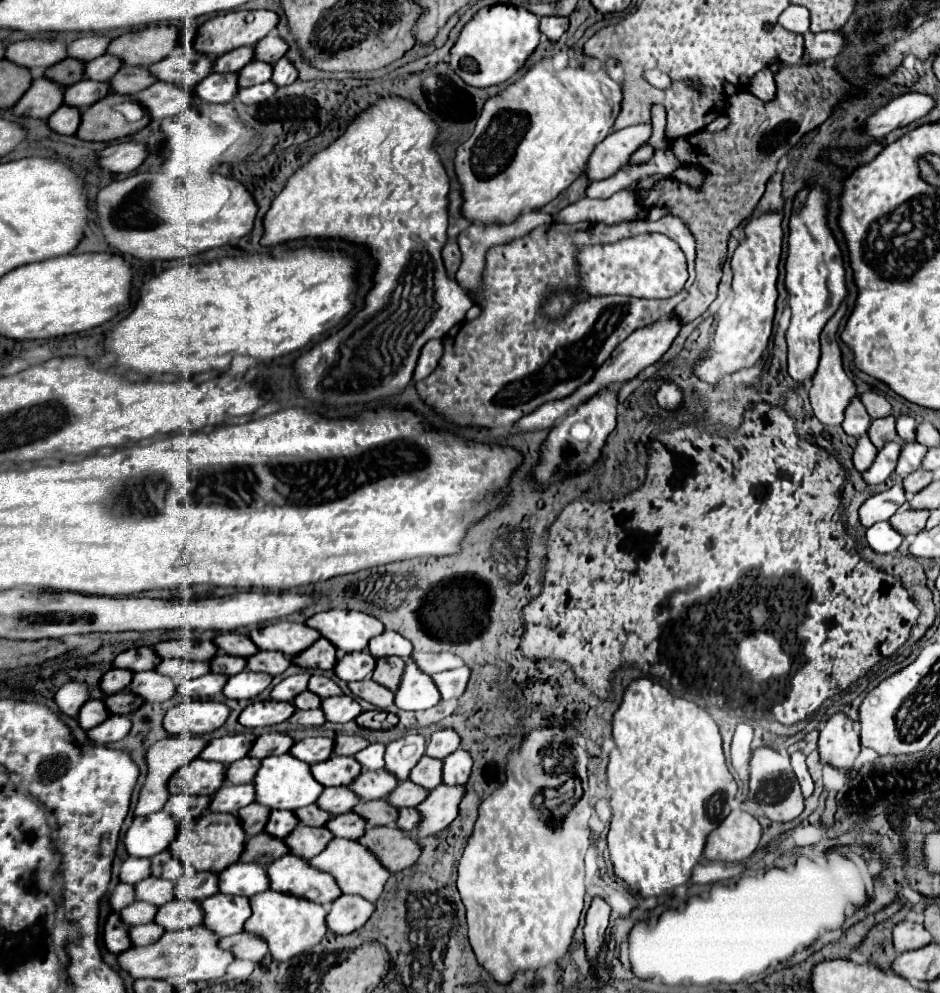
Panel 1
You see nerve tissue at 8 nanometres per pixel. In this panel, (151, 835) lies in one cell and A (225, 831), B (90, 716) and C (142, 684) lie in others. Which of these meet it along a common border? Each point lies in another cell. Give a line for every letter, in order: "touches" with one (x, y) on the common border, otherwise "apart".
A: touches (175, 836)
B: apart
C: apart

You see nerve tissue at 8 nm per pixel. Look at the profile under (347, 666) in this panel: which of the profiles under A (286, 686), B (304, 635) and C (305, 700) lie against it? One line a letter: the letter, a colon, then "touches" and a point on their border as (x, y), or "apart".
A: apart
B: apart
C: apart

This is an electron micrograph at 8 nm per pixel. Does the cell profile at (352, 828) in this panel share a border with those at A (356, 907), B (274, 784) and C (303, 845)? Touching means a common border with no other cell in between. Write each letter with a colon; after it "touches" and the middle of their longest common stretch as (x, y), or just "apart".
A: apart
B: apart
C: touches (329, 831)

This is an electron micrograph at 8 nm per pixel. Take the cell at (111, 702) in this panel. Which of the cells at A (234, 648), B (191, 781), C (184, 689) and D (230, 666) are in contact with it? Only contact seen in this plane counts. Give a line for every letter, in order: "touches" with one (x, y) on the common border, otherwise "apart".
A: apart
B: apart
C: apart
D: apart

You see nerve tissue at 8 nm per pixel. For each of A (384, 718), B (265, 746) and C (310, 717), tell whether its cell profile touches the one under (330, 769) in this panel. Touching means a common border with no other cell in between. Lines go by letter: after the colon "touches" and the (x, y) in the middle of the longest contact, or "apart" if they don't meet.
A: apart
B: apart
C: apart

